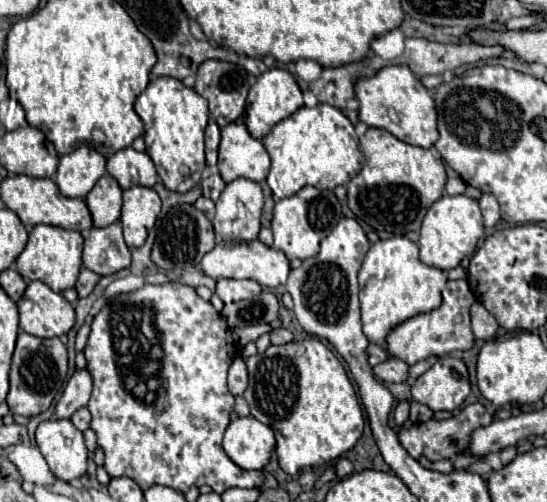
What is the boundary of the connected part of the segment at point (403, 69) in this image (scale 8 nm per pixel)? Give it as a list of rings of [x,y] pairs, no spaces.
[[[387,65],[373,77],[359,77],[355,81],[355,97],[359,101],[359,121],[363,121],[367,127],[385,129],[397,139],[425,149],[433,147],[433,143],[439,139],[435,103],[407,65]]]

